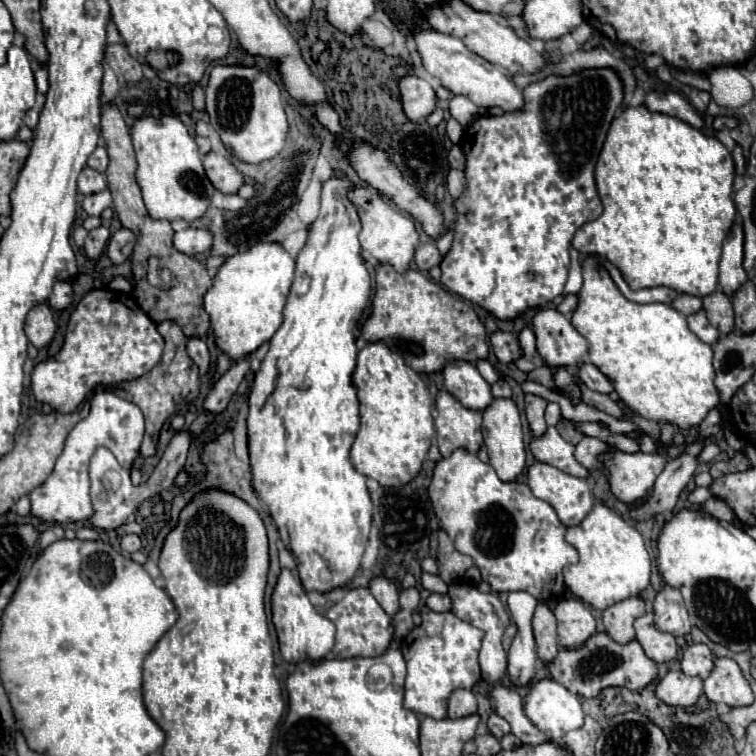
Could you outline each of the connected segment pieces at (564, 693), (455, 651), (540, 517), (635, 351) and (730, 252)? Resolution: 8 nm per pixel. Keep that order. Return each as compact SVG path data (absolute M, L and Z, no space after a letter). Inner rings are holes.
M543 679L531 685L525 699L525 715L553 741L583 727L585 717L579 697L553 679Z
M423 607L421 619L423 623L403 639L403 657L407 663L403 705L419 715L443 719L447 717L447 699L453 689L473 689L481 679L477 655L485 633L471 623L461 621L451 611L435 613L429 607Z
M457 449L451 457L437 463L429 485L429 497L441 529L447 531L459 553L473 557L483 581L487 581L493 591L527 591L537 601L561 597L565 591L561 571L567 563L577 561L577 551L565 541L567 527L559 521L553 507L537 499L525 483L503 483L491 465L481 463L477 455L465 449Z
M595 255L585 257L583 265L583 287L577 293L577 309L571 315L573 327L589 341L589 361L605 373L605 377L613 383L621 401L635 413L651 421L669 421L679 425L681 429L689 429L699 425L707 413L721 405L719 391L713 383L715 369L713 369L713 349L697 339L689 327L687 317L677 313L671 305L665 303L649 303L639 305L627 301L617 285L613 283L607 269L601 269L601 263Z
M735 223L725 239L723 255L719 263L719 285L725 295L733 295L733 289L737 285L743 285L747 281L745 269L743 269L743 229L739 223Z

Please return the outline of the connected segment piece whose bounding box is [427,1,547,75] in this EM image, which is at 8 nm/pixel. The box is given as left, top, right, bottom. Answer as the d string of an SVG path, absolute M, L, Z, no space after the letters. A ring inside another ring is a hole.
M447 1L445 5L433 5L433 7L427 7L427 19L429 19L429 25L435 29L435 31L441 31L441 33L447 33L447 35L453 35L453 37L459 37L469 51L481 55L483 59L487 59L489 63L509 71L511 75L527 75L527 73L539 73L539 69L543 69L547 65L547 57L545 53L539 53L535 51L525 39L517 37L517 33L499 17L491 15L491 13L479 13L471 7L467 7L465 3L461 1Z

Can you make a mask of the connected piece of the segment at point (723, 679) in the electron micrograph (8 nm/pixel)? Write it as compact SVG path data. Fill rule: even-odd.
M729 657L715 659L715 669L705 679L705 695L711 703L725 703L729 707L745 707L753 703L753 691L747 679L739 665Z

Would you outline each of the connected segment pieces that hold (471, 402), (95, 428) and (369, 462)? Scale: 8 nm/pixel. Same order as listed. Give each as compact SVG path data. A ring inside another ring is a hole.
M453 359L443 369L445 389L467 409L485 411L491 401L491 385L479 375L477 367L467 361Z
M111 391L95 393L95 397L91 399L89 415L85 419L81 419L79 425L65 439L63 451L55 463L53 473L47 477L47 481L43 485L39 485L39 489L31 491L31 495L29 495L31 513L35 517L39 517L41 521L47 521L47 523L55 521L59 525L89 519L93 513L91 499L89 499L89 473L87 473L91 455L95 453L97 447L107 447L125 469L131 469L133 461L139 455L143 427L145 427L143 413L137 405L117 397Z
M369 343L359 351L353 383L359 389L361 427L351 447L355 471L373 477L383 487L401 487L417 477L433 437L433 417L427 385L405 365L403 357L391 353L383 343Z

